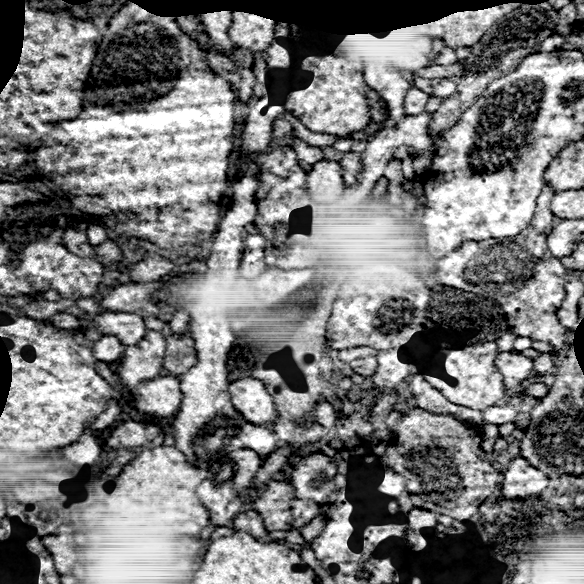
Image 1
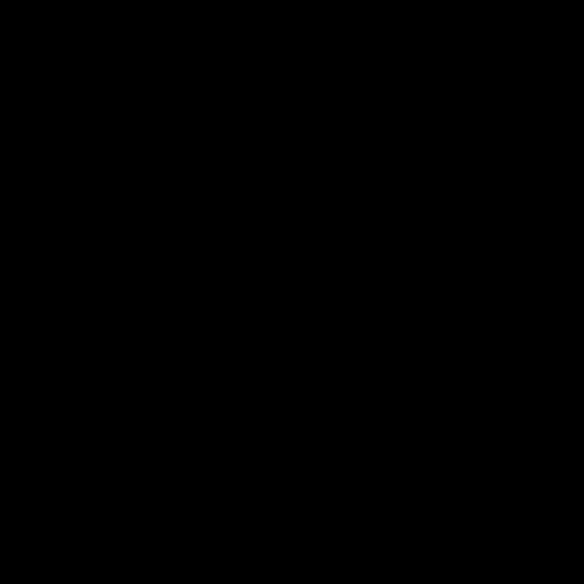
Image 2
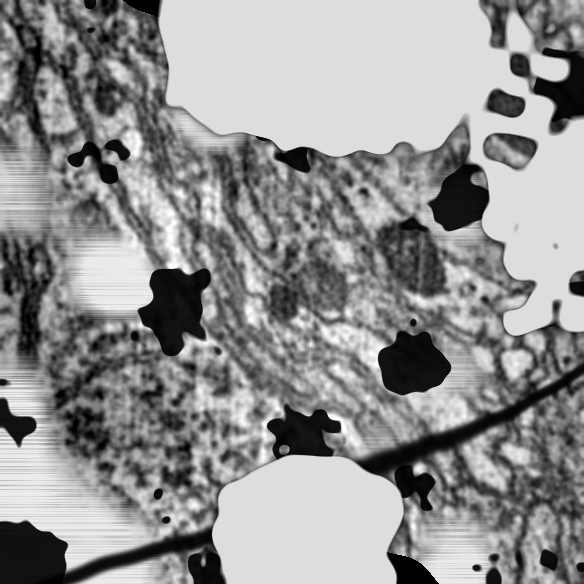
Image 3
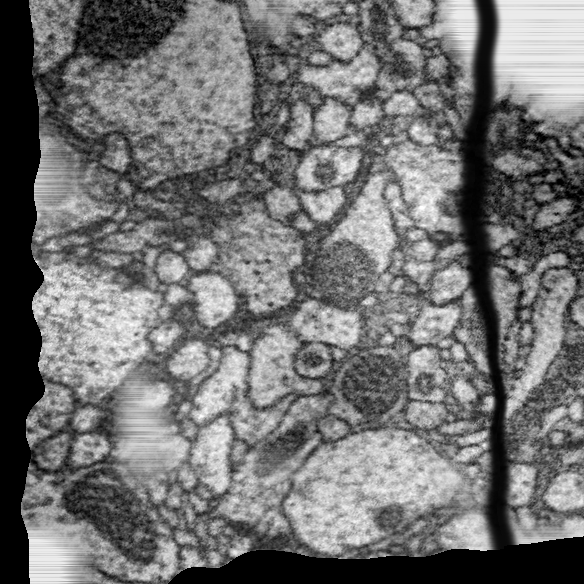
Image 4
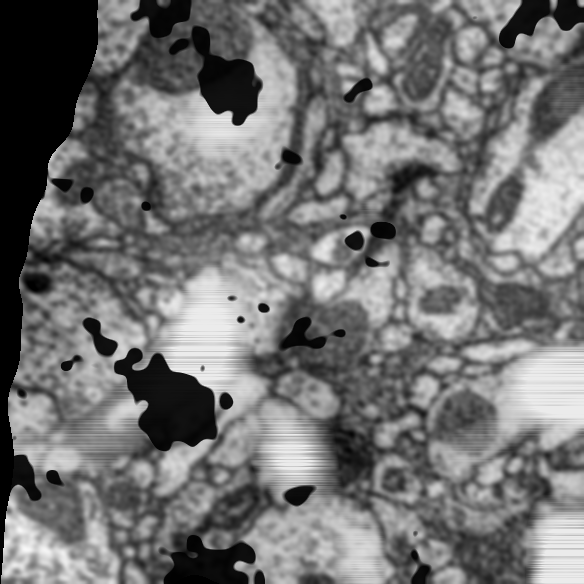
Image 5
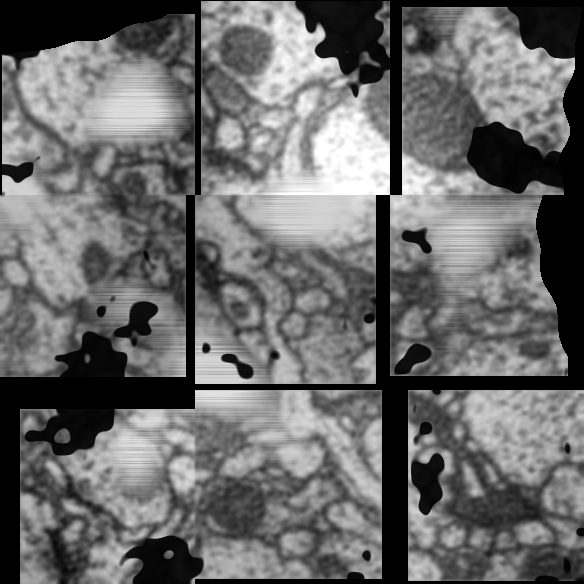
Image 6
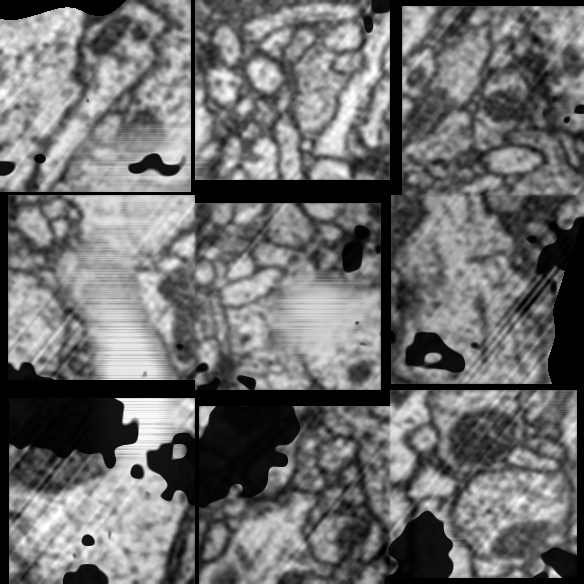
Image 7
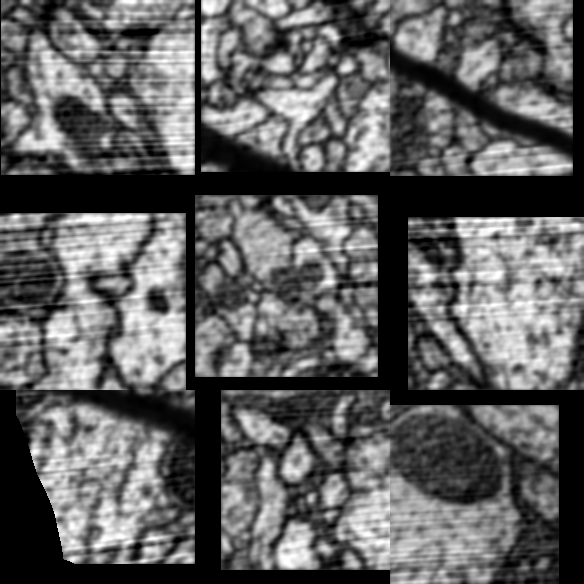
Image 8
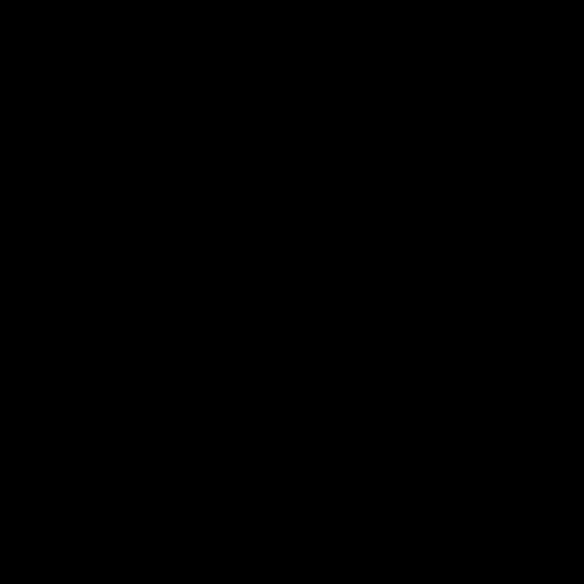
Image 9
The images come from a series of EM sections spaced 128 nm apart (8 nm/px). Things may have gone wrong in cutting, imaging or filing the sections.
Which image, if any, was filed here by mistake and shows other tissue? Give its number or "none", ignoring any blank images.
3

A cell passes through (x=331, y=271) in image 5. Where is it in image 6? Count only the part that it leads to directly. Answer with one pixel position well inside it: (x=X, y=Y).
(x=253, y=342)

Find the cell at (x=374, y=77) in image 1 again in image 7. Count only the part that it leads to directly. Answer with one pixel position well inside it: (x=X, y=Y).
(x=338, y=536)

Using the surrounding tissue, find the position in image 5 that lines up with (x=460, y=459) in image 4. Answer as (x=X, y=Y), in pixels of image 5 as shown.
(x=399, y=548)

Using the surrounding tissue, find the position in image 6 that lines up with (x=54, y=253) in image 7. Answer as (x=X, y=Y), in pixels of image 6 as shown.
(x=200, y=508)

